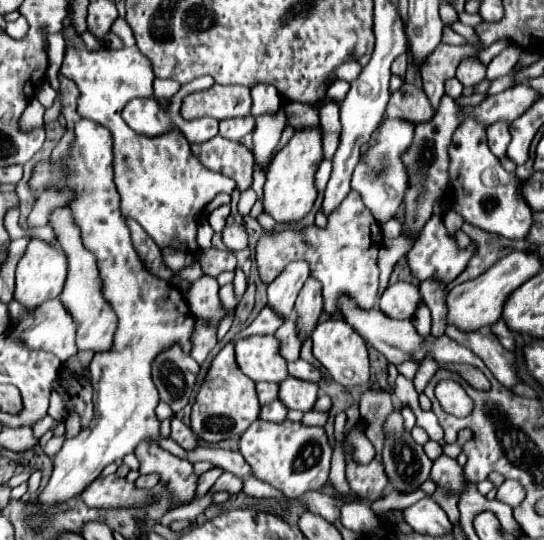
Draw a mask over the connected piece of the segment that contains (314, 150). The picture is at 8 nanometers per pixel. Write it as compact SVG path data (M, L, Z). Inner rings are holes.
M297 129L293 139L273 157L267 167L267 181L263 187L263 213L271 215L277 223L299 223L313 207L317 199L315 191L315 171L323 161L321 151L321 131L315 129Z

